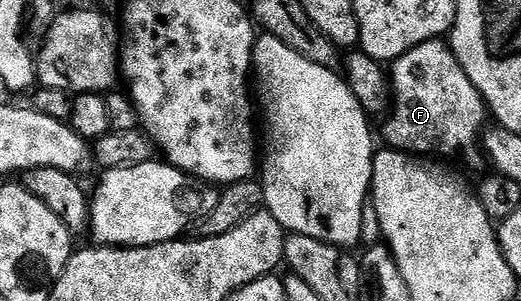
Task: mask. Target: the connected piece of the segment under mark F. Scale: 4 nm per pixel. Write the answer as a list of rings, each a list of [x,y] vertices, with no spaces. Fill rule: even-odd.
[[[442,38],[431,39],[428,43],[417,45],[390,64],[389,82],[393,92],[393,110],[382,120],[383,139],[387,142],[384,144],[388,148],[406,151],[408,155],[420,157],[443,157],[439,155],[455,155],[459,151],[460,157],[469,166],[484,166],[485,156],[481,150],[481,136],[489,119],[487,103],[473,85],[473,81],[469,81],[465,69],[457,61],[455,52]]]

